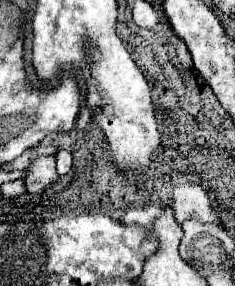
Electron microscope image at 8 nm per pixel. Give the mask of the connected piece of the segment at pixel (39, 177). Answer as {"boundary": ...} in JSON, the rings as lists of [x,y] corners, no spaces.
{"boundary":[[[36,156],[36,158],[32,158],[30,166],[26,168],[26,176],[22,178],[22,182],[24,182],[24,186],[30,194],[42,192],[52,182],[58,180],[54,164],[56,164],[54,156]]]}

